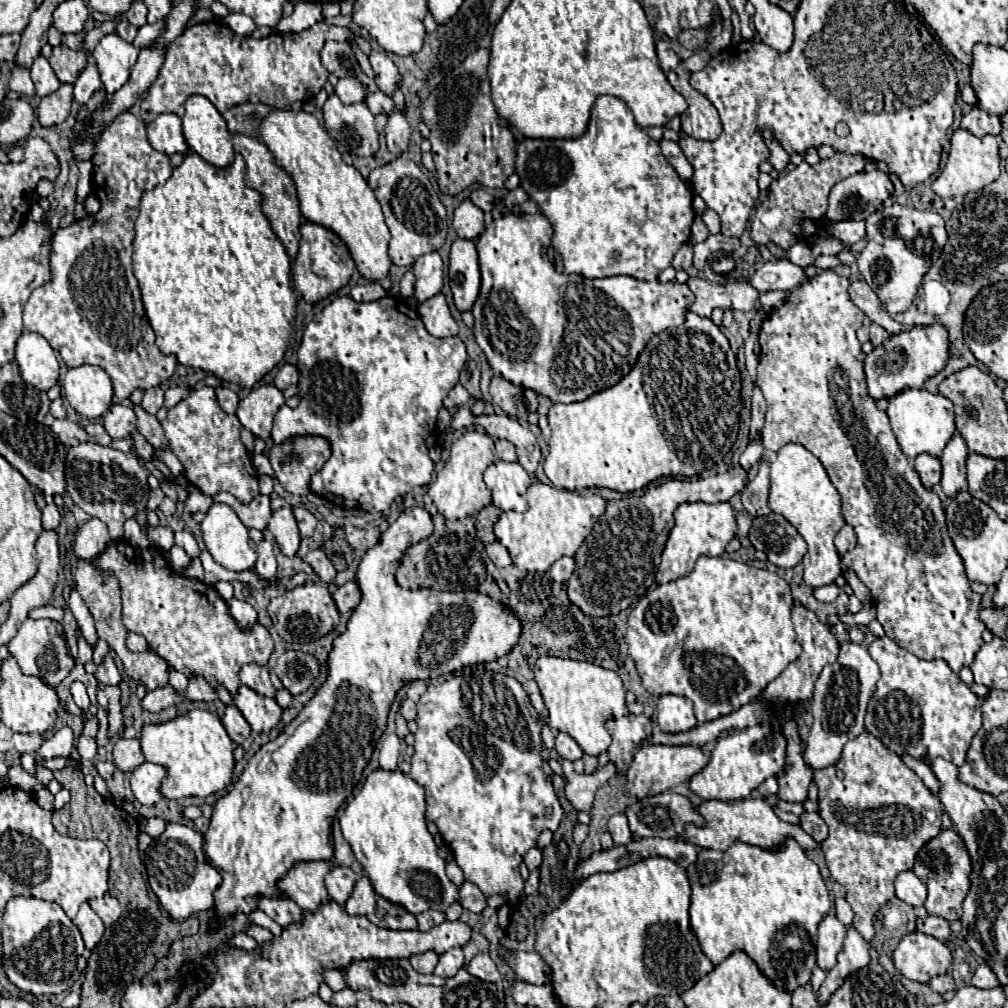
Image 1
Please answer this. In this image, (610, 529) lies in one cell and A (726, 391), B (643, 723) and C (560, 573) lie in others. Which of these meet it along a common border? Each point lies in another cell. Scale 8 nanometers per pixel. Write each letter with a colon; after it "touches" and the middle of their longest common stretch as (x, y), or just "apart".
A: touches (684, 477)
B: apart
C: touches (574, 569)

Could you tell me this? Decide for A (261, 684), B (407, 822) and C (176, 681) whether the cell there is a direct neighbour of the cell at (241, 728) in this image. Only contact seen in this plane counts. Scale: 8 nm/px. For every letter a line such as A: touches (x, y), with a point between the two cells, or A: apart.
A: apart
B: apart
C: apart

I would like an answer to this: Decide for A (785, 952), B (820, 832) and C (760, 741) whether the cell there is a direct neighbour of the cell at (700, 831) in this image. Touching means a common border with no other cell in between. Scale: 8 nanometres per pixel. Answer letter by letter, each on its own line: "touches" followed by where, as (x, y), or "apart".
A: touches (756, 845)
B: touches (808, 834)
C: touches (727, 801)

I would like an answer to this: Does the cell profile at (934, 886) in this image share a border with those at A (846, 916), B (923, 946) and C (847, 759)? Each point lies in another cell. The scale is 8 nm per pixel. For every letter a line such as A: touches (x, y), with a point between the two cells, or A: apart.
A: apart
B: apart
C: touches (922, 847)

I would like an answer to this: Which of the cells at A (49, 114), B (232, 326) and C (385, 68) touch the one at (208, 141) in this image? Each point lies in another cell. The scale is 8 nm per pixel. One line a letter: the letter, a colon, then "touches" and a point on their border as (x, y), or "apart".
A: apart
B: touches (209, 162)
C: apart

